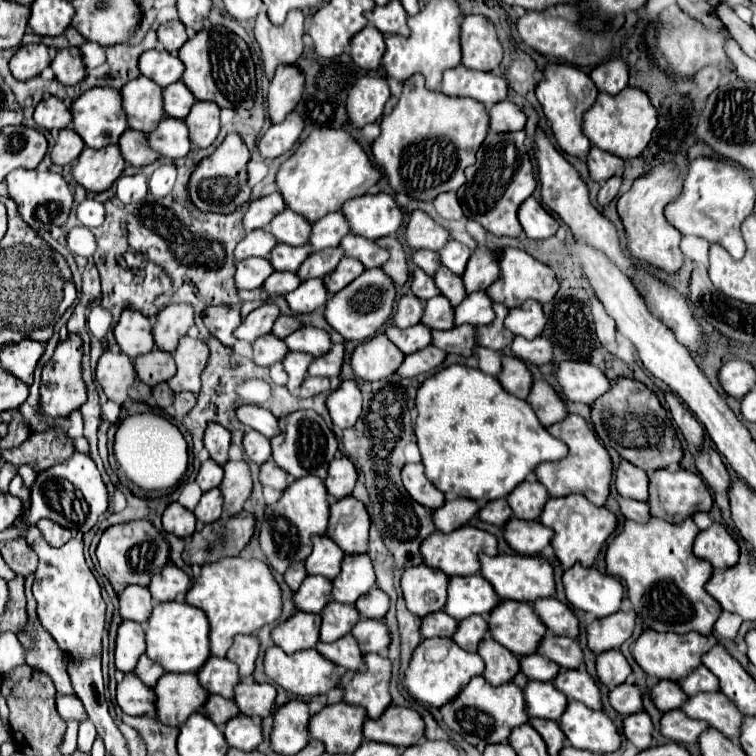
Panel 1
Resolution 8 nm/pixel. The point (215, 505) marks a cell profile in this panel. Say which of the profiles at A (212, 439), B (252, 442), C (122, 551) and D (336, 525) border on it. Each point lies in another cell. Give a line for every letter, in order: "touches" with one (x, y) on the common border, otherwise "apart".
A: apart
B: apart
C: apart
D: apart

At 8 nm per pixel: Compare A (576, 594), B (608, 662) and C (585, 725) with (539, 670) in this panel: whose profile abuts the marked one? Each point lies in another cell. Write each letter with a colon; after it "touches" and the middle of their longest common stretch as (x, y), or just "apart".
A: apart
B: apart
C: apart

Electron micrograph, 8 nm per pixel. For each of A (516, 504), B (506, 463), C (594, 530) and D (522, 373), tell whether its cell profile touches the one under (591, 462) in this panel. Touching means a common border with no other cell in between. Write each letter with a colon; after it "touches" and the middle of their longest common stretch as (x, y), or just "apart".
A: touches (544, 486)
B: touches (561, 441)
C: touches (581, 495)
D: apart

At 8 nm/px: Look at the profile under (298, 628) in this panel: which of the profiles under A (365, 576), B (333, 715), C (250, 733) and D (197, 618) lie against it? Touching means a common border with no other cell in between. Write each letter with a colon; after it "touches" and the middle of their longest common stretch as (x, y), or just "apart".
A: apart
B: apart
C: apart
D: apart

